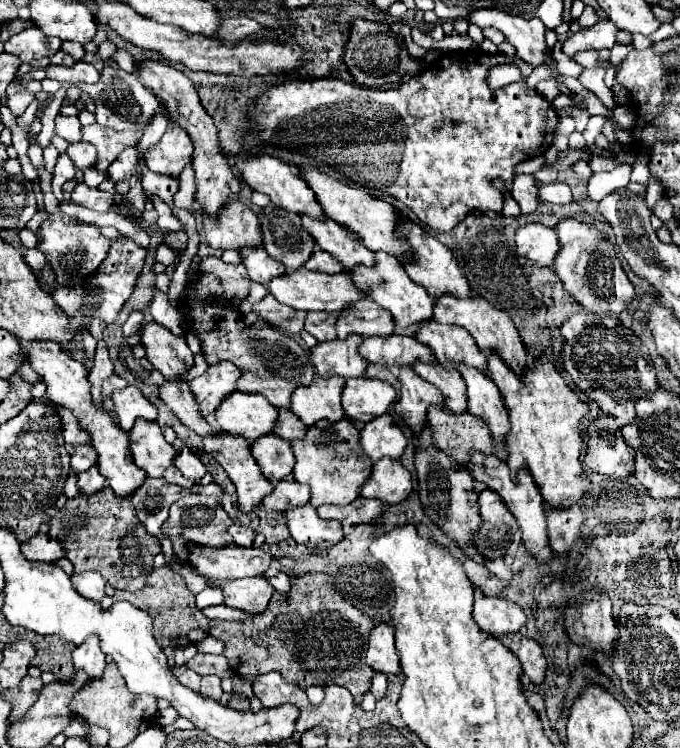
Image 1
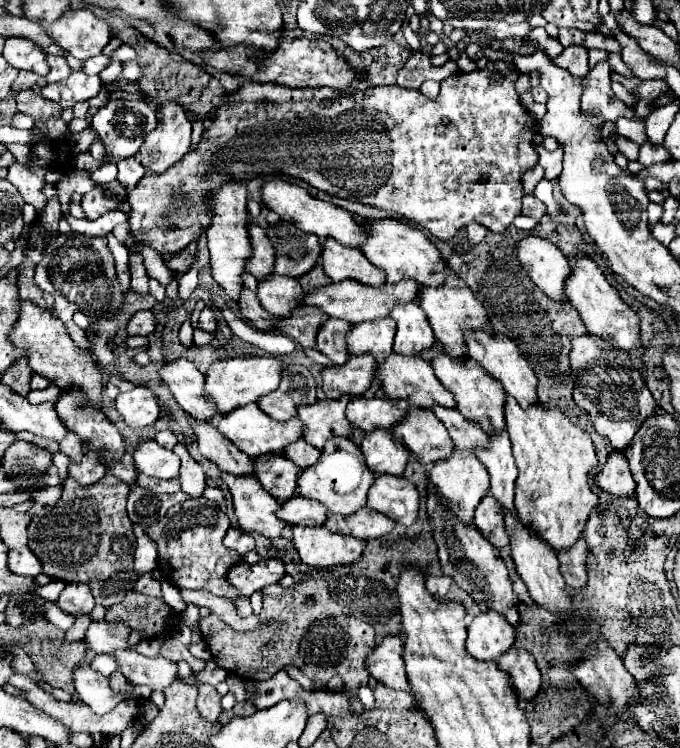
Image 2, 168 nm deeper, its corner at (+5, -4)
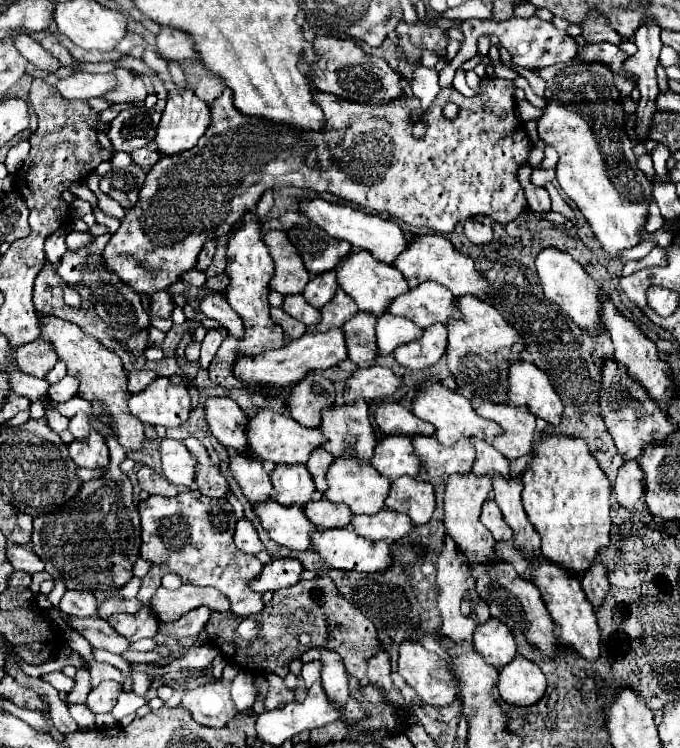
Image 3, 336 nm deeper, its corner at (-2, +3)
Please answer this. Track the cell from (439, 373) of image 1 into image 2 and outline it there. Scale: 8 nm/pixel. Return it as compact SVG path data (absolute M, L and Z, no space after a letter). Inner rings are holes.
M436 404L432 410L446 424L456 448L474 450L476 446L488 446L488 434L474 424L474 420L464 418L458 408L440 408L440 404Z

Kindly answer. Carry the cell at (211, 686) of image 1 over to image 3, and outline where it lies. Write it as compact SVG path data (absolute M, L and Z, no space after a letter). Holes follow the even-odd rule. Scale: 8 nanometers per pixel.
M225 681L187 691L181 699L181 707L189 709L191 717L205 727L225 727L237 715L229 693L229 683Z

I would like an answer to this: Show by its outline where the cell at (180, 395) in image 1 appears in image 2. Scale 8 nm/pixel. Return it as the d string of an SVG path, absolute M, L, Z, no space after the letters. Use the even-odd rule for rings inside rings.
M192 420L190 424L198 448L204 458L212 460L222 472L230 474L254 474L250 456L244 456L228 438L224 438L210 420Z

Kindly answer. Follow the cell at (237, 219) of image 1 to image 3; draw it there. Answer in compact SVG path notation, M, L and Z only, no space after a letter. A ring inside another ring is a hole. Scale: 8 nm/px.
M269 231L265 235L265 245L275 261L275 275L271 279L271 289L281 295L303 293L311 273L307 273L303 259L291 245L283 231Z

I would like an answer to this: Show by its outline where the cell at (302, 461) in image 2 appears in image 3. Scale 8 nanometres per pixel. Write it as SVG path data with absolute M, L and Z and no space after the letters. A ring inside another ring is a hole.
M315 449L315 451L311 453L311 457L309 457L309 463L307 463L307 469L309 469L309 473L313 475L315 485L317 485L317 491L319 491L321 495L327 491L325 475L327 475L327 469L329 469L331 461L333 461L333 457L331 457L327 451Z

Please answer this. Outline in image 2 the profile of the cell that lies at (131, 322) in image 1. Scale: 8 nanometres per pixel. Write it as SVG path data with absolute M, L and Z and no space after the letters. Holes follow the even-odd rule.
M142 310L130 318L126 332L128 332L128 336L148 336L150 332L154 332L154 328L156 328L154 314L150 310Z

